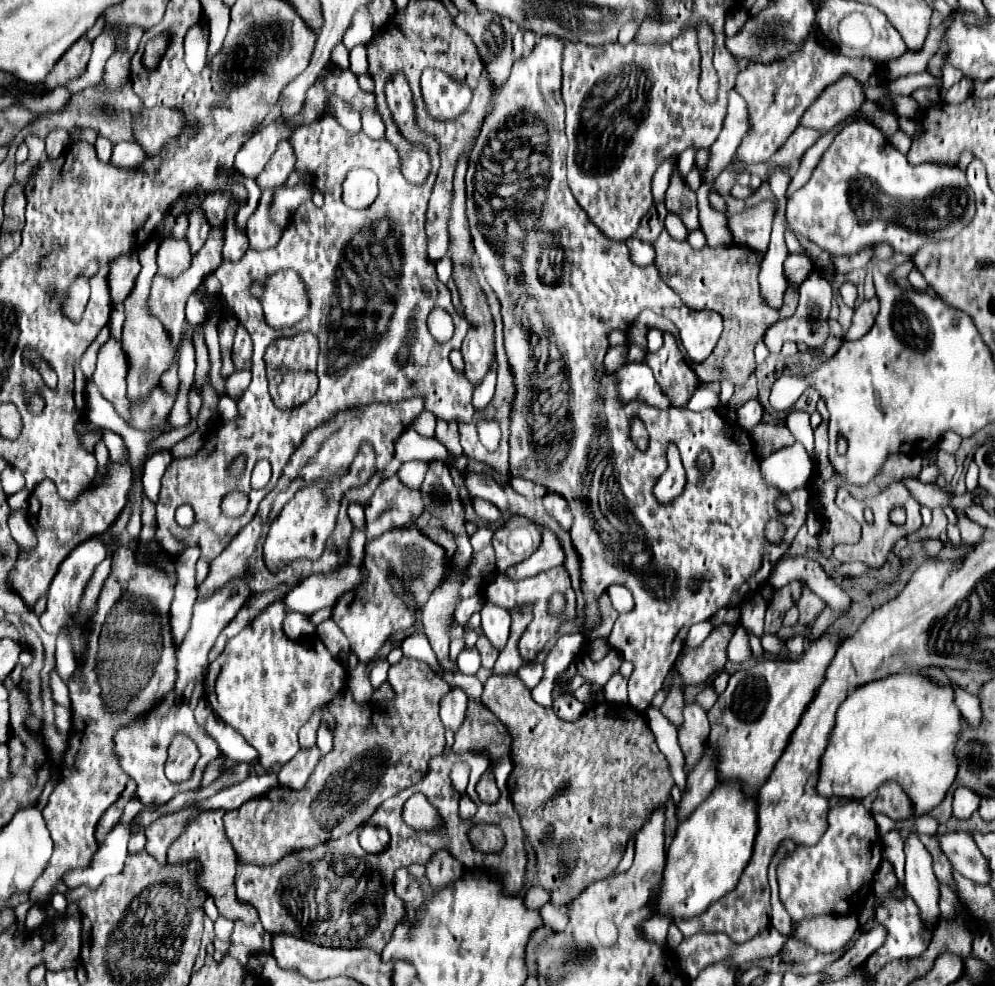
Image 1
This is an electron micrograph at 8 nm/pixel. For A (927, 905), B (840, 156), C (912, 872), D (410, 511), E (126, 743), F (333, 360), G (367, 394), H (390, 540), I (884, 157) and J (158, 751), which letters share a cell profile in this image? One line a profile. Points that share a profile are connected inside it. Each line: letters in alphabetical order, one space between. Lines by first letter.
A C
B I
D
E J
F G
H

